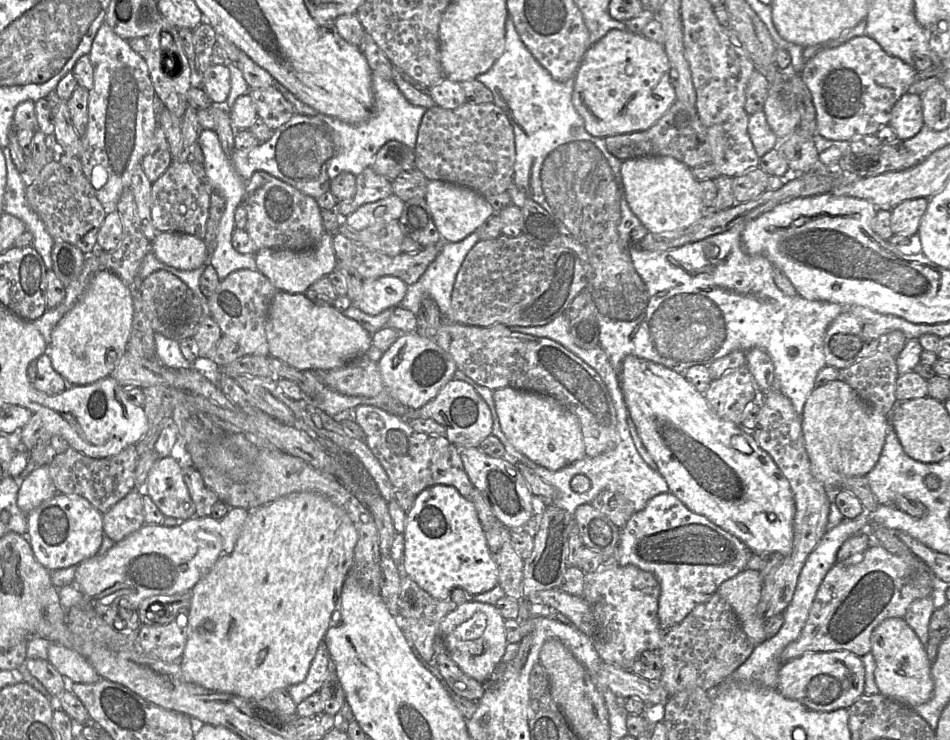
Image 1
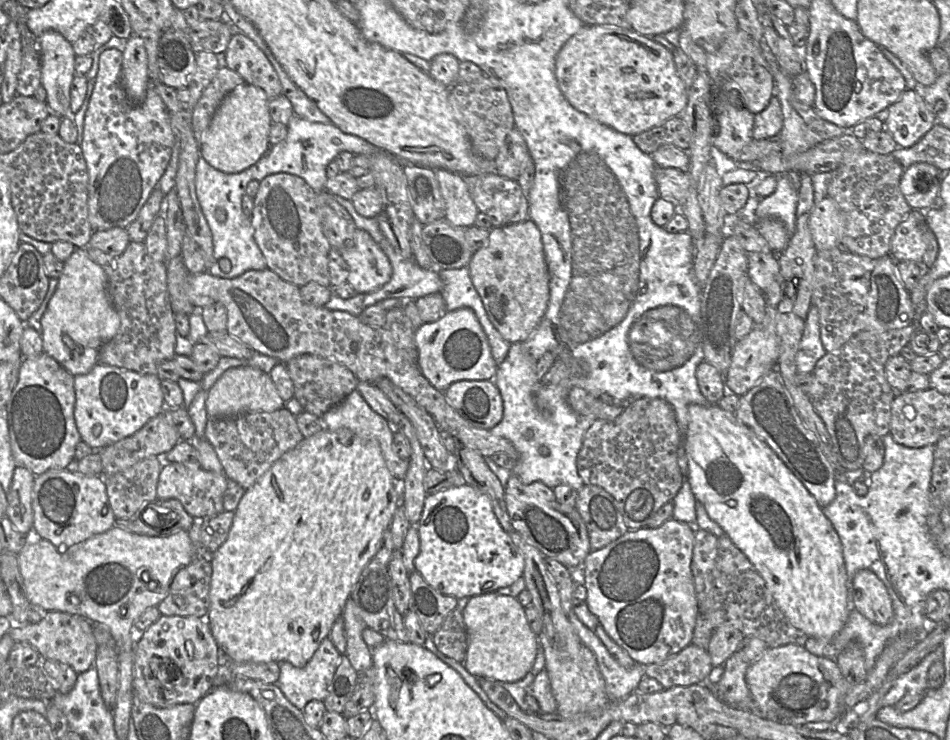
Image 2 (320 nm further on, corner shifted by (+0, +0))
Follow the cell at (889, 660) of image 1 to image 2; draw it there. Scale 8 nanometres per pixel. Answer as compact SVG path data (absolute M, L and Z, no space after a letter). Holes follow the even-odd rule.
M859 570L851 583L851 607L870 622L884 626L894 616L891 597L882 581L870 570Z

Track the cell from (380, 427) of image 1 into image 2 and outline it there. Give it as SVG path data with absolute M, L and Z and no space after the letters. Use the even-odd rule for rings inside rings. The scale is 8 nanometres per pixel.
M358 381L356 390L360 392L370 408L388 422L394 433L400 430L401 418L404 414L380 388L374 383Z

